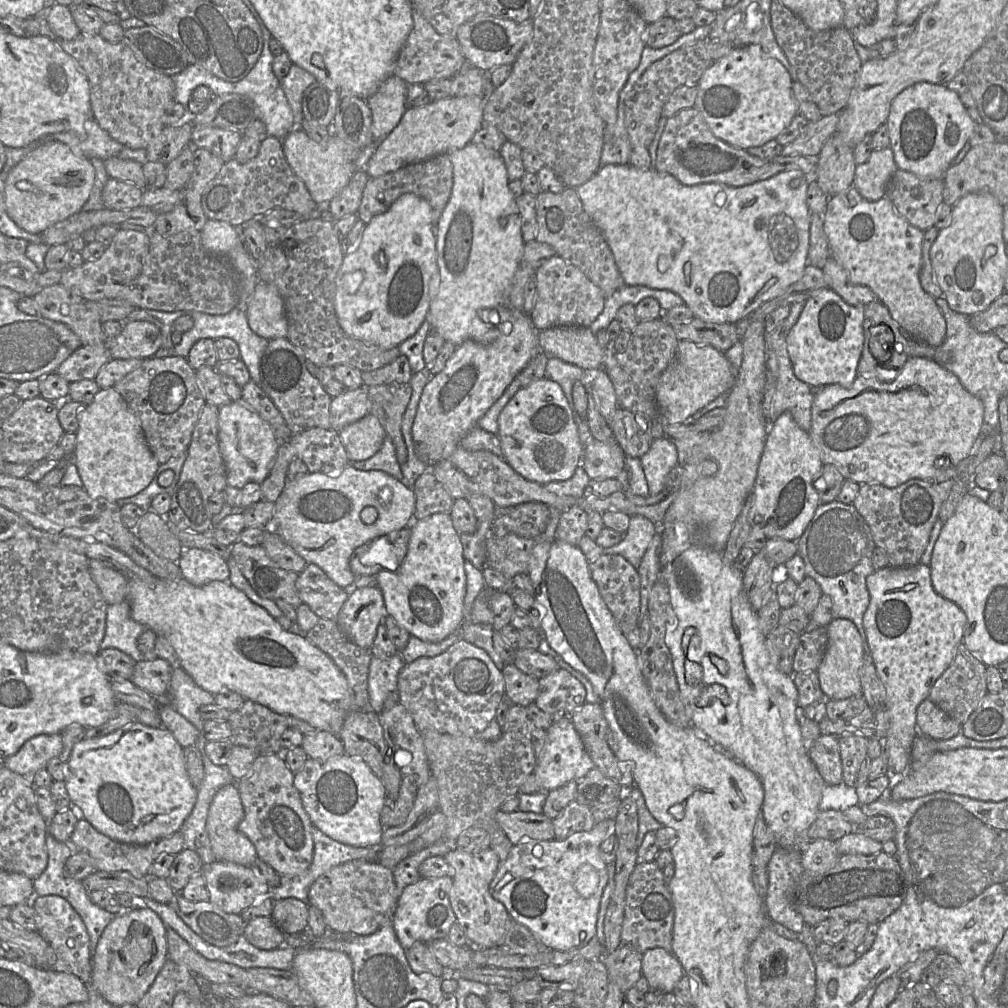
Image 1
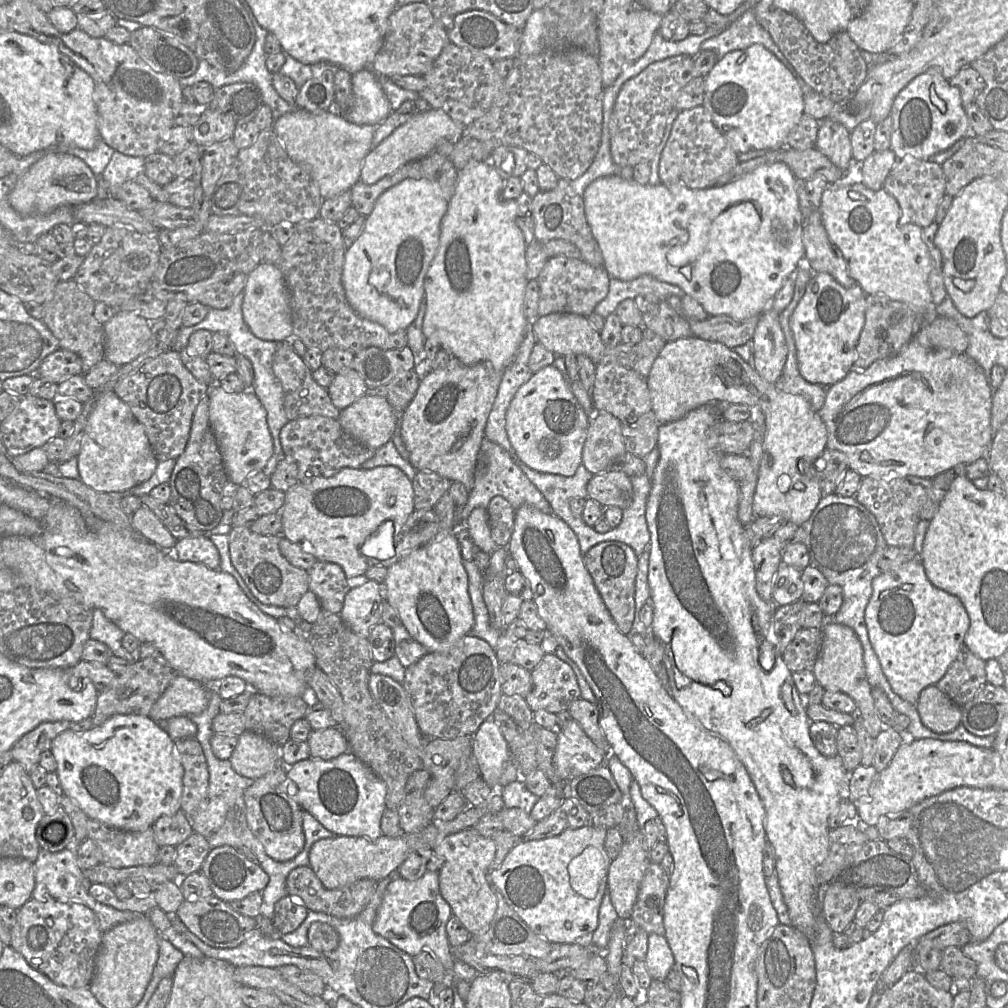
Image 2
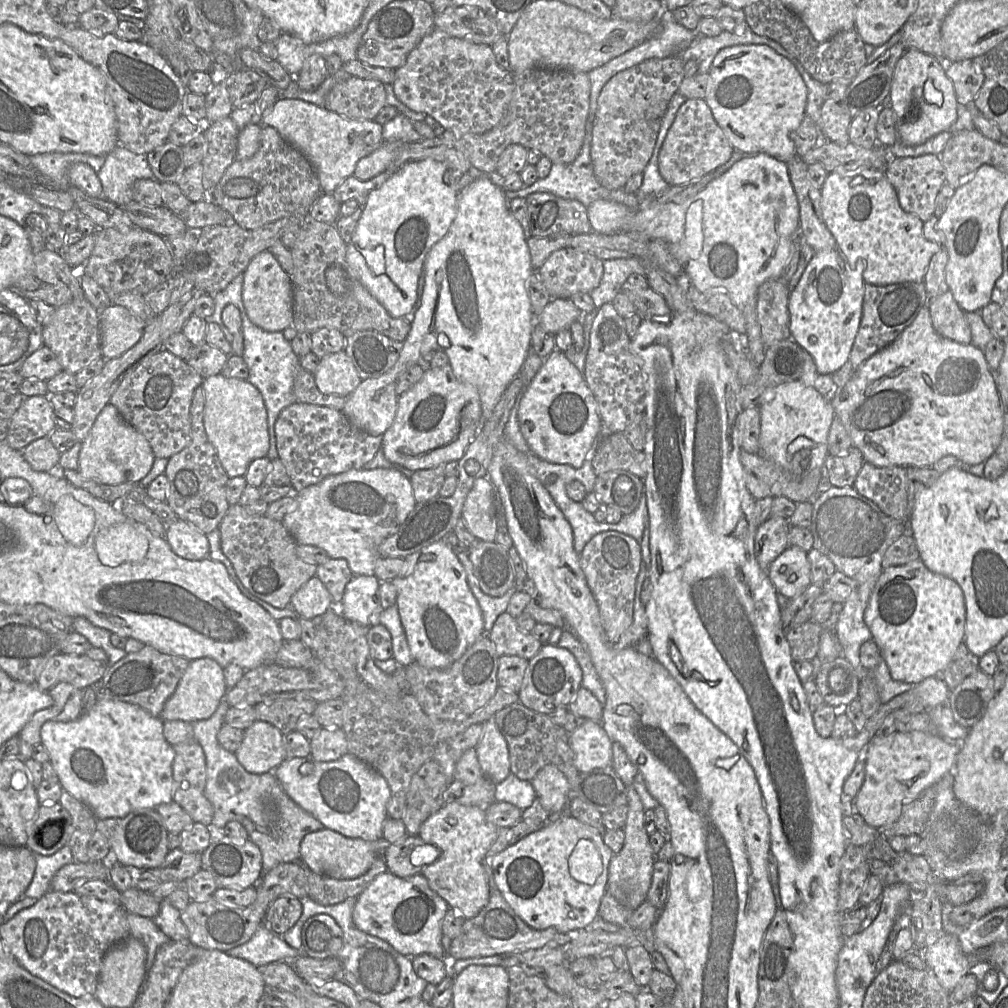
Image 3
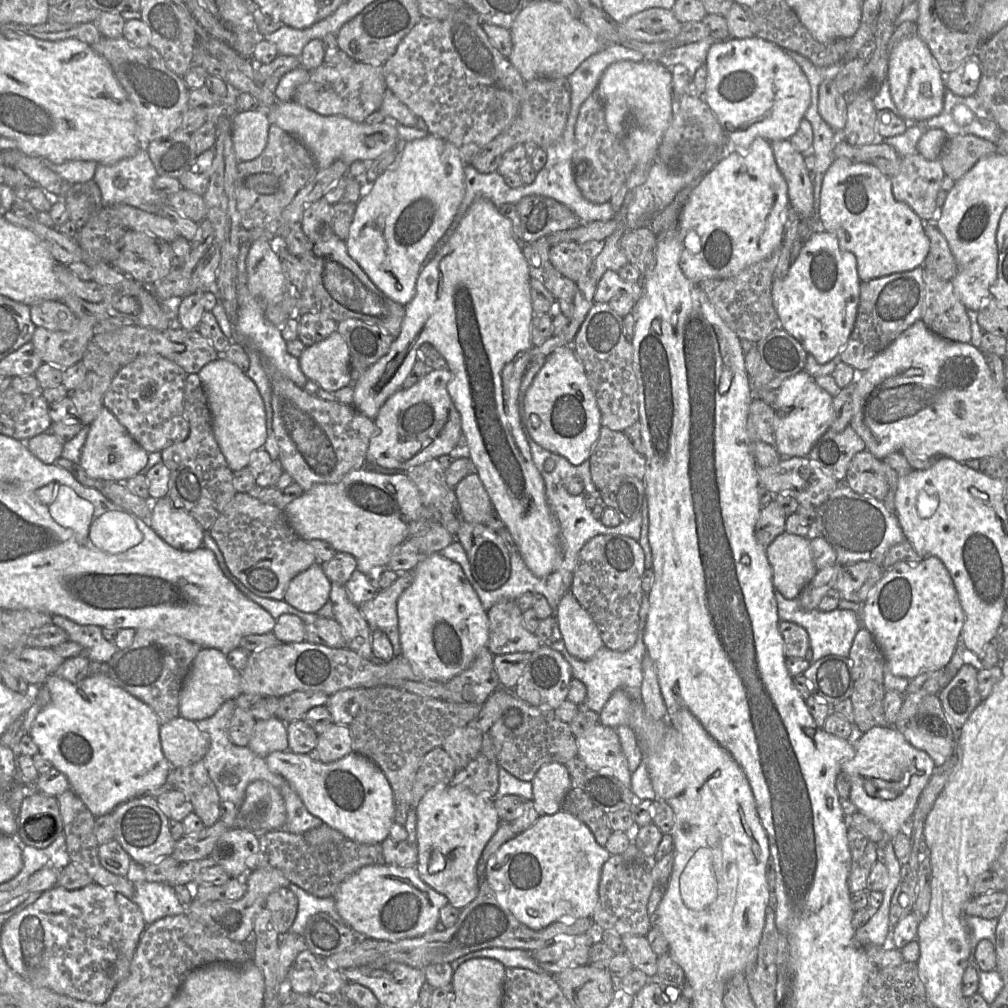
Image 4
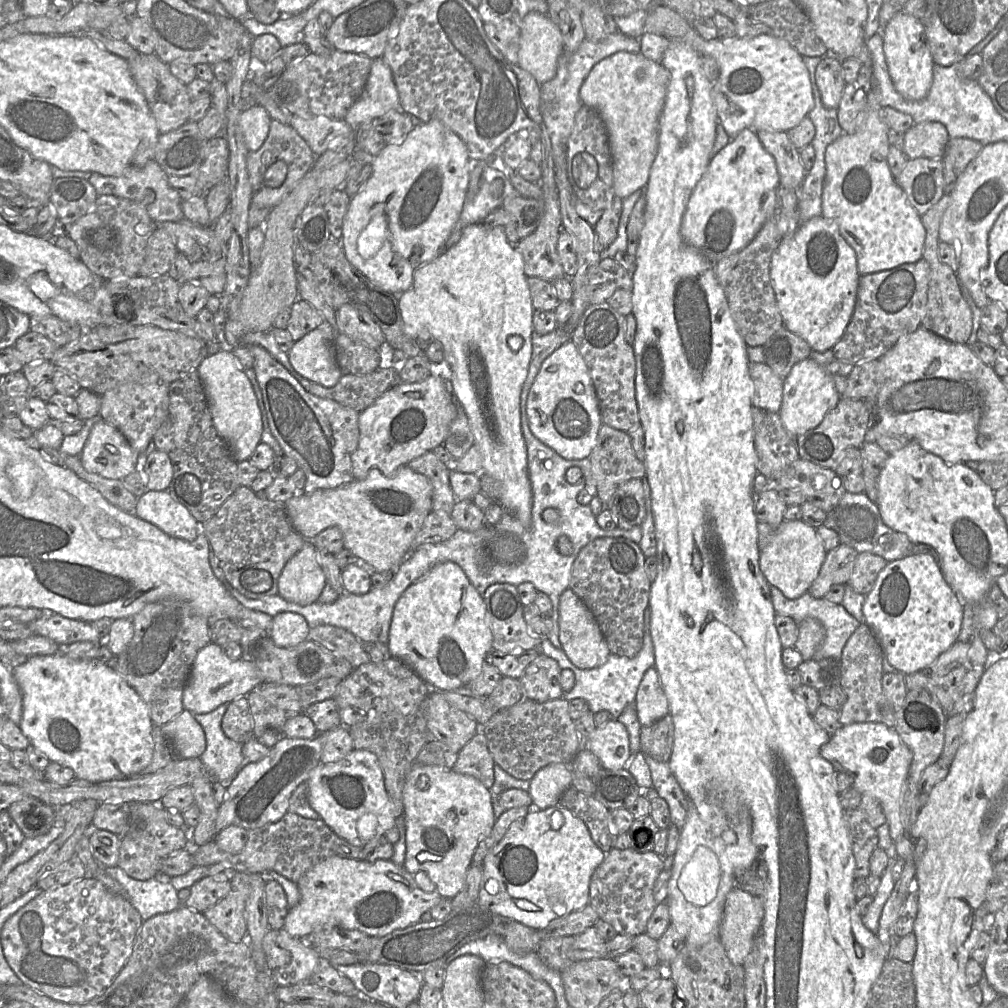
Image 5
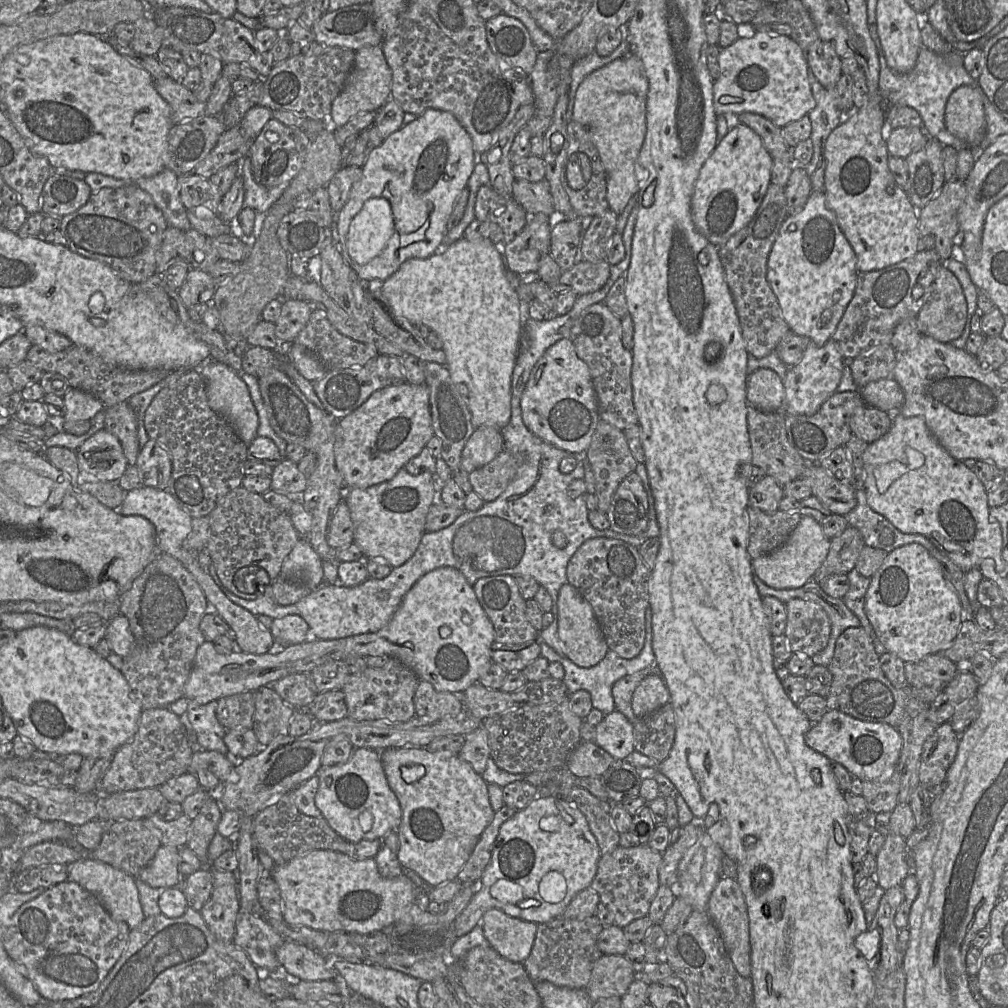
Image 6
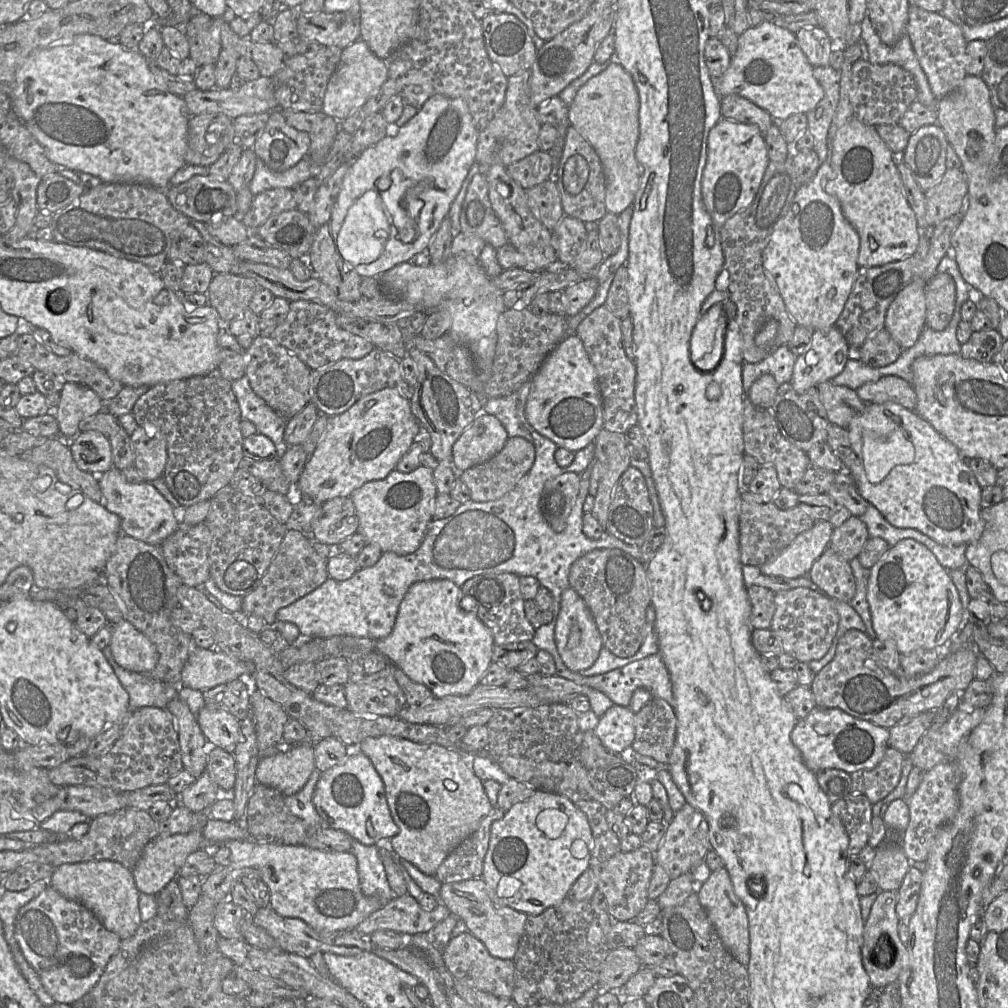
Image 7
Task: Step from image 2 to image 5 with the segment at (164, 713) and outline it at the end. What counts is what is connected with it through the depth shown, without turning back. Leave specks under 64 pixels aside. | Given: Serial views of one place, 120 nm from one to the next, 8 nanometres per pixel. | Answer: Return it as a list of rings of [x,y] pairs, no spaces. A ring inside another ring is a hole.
[[[212,642],[201,648],[195,657],[183,691],[183,707],[191,713],[205,714],[223,703],[230,703],[240,696],[247,695],[262,683],[263,680],[252,659],[241,657],[232,660],[225,655],[220,645]]]

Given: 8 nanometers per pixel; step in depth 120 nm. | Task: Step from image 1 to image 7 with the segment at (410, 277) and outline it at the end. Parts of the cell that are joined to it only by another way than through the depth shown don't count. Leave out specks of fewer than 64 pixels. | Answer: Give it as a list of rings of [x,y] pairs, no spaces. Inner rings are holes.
[[[440,94],[430,97],[418,110],[416,115],[406,122],[395,136],[386,135],[377,144],[364,150],[350,165],[333,206],[329,228],[341,257],[349,263],[354,270],[362,277],[379,277],[384,272],[403,262],[413,262],[413,258],[427,250],[429,242],[440,227],[442,221],[447,217],[451,204],[460,191],[461,185],[466,178],[470,168],[475,163],[479,130],[474,124],[473,118],[465,101],[461,98],[449,98]],[[379,178],[390,178],[391,184],[388,189],[379,191],[376,182]]]

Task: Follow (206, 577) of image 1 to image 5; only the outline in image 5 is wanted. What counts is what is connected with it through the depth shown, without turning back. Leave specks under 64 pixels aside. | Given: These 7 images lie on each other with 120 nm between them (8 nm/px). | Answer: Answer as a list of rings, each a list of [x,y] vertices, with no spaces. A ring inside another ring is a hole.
[[[147,490],[138,498],[134,514],[174,538],[192,542],[198,535],[197,521],[168,491]]]

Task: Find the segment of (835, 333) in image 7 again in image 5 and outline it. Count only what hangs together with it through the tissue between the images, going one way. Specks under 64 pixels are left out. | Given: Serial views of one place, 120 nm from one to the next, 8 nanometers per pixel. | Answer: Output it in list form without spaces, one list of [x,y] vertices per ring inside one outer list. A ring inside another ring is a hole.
[[[806,358],[794,364],[783,379],[779,415],[784,428],[793,438],[816,428],[826,414],[836,407],[841,395],[835,388],[832,373],[834,373],[833,369]]]

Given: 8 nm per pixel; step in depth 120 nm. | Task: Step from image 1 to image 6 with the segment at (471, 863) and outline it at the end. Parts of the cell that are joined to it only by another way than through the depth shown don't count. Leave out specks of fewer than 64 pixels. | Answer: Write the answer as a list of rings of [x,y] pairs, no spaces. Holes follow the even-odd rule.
[[[391,747],[376,751],[380,751],[387,781],[402,810],[402,821],[397,833],[400,841],[397,855],[401,865],[404,869],[415,871],[433,887],[456,880],[495,814],[490,804],[488,783],[458,753],[430,752],[424,747]]]

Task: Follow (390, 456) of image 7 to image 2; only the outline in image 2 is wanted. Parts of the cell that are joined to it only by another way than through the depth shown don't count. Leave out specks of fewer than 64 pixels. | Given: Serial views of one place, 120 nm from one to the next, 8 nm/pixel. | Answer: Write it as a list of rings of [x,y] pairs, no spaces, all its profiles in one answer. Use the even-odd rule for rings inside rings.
[[[452,356],[445,367],[428,372],[401,417],[401,437],[409,452],[408,461],[417,471],[435,472],[472,490],[485,425],[502,376],[503,371],[496,370],[490,362],[466,365]]]

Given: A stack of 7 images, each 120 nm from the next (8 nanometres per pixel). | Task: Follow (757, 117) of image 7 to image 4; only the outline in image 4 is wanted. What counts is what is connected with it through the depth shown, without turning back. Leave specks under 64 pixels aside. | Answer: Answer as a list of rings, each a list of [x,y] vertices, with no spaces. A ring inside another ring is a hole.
[[[790,140],[770,143],[776,164],[788,188],[789,202],[800,221],[815,214],[814,186],[811,174],[804,163],[804,154],[797,151]]]

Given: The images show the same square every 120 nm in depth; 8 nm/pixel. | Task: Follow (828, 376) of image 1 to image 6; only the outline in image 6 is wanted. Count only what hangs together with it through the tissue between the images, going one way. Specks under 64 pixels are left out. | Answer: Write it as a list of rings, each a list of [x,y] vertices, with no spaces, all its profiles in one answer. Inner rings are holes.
[[[812,191],[803,210],[783,222],[767,262],[767,281],[790,330],[823,346],[853,298],[857,277],[857,256],[827,206],[825,192]]]

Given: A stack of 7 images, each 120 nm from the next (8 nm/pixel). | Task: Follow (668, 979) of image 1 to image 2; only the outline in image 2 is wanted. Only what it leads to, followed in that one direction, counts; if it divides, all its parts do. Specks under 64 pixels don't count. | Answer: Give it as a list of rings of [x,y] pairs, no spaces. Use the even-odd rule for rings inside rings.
[[[649,934],[646,968],[652,979],[665,981],[670,970],[675,966],[675,959],[665,936]]]

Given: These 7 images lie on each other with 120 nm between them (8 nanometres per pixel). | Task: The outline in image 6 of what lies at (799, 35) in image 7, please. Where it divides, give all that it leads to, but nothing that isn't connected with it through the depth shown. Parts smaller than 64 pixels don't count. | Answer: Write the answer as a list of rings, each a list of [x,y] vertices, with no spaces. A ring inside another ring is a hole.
[[[817,39],[805,53],[808,66],[819,83],[827,89],[835,88],[841,77],[842,69],[841,58],[833,45],[822,39]]]

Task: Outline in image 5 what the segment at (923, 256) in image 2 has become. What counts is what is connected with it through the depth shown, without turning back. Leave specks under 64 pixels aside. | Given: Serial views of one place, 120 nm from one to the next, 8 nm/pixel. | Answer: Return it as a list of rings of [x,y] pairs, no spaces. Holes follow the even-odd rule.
[[[872,88],[867,93],[863,128],[855,134],[843,133],[825,152],[822,216],[837,224],[842,237],[855,250],[860,275],[919,261],[926,238],[921,216],[891,173],[887,161],[890,130],[881,119],[881,109],[879,91]]]

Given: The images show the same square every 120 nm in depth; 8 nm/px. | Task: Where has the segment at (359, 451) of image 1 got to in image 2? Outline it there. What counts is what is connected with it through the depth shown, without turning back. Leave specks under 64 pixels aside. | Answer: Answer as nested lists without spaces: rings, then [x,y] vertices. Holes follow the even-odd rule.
[[[368,392],[343,409],[338,420],[351,437],[377,450],[392,439],[397,413],[384,397]]]

